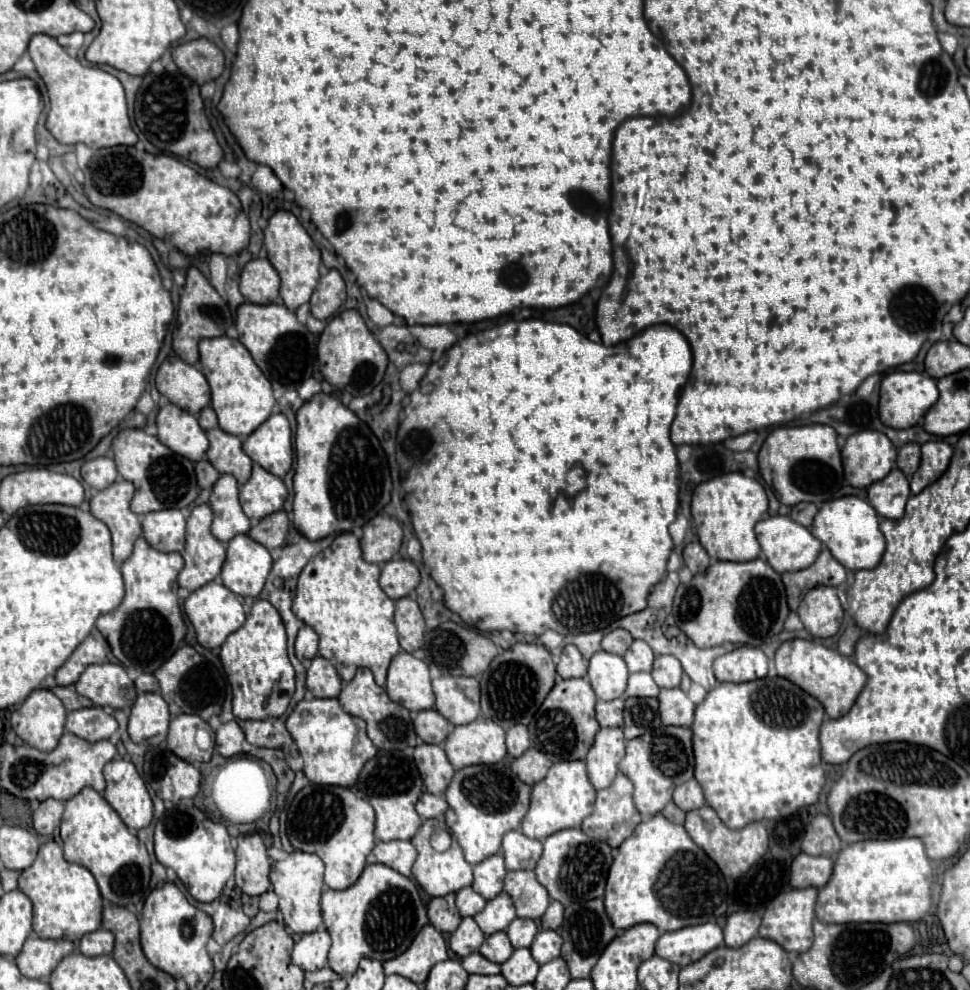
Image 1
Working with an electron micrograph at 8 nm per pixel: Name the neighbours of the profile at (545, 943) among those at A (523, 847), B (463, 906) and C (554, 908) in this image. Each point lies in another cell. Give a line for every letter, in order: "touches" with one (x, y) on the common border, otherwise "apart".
A: apart
B: apart
C: touches (547, 928)

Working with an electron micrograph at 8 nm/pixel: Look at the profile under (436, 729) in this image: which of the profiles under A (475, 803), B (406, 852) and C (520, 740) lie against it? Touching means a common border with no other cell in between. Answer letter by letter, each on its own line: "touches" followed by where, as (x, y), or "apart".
A: apart
B: apart
C: apart

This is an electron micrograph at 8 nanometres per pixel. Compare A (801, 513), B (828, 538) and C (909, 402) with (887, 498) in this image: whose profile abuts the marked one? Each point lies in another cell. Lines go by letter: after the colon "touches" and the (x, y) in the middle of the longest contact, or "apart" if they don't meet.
A: apart
B: touches (873, 508)
C: apart

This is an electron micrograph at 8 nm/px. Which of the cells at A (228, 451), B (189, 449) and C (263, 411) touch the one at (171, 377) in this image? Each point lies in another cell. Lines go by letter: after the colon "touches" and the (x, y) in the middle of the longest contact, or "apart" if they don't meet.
A: touches (202, 408)
B: touches (181, 408)
C: touches (207, 382)

